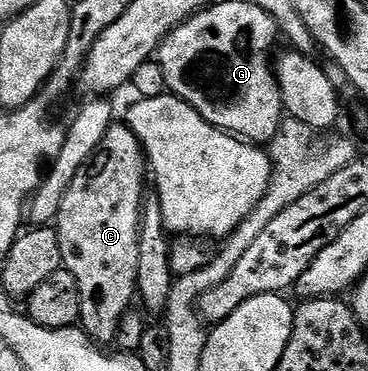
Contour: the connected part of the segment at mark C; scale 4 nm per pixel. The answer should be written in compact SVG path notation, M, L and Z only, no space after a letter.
M112 125L101 145L91 156L89 166L80 171L71 183L57 216L57 230L62 242L63 267L79 286L79 317L81 327L99 345L114 344L119 338L119 326L132 310L137 299L139 278L139 231L143 226L143 186L149 183L149 162L134 131L126 125Z

